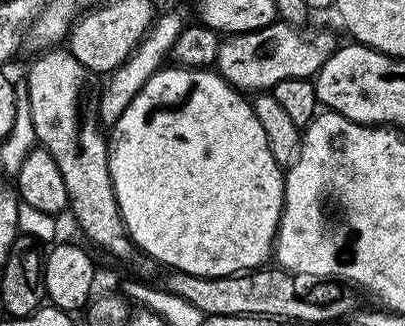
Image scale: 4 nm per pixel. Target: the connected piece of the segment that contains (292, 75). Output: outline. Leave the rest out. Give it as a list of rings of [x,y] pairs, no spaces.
[[[278,19],[259,31],[226,36],[218,47],[216,72],[233,88],[249,95],[272,91],[275,83],[283,83],[283,79],[312,78],[333,53],[335,42],[329,33],[317,33],[314,37],[305,38],[299,30],[296,24],[286,24]]]

